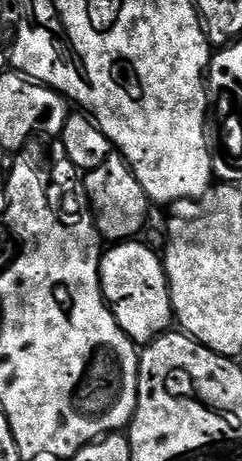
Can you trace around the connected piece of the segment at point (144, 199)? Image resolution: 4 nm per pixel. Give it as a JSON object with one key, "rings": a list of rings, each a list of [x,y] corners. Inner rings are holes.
{"rings":[[[111,152],[108,160],[104,160],[100,168],[89,171],[85,178],[87,198],[85,201],[103,239],[110,244],[137,239],[141,235],[138,233],[146,226],[146,217],[150,214],[152,203],[144,188],[140,188],[140,180],[136,180],[125,158],[117,152]]]}

